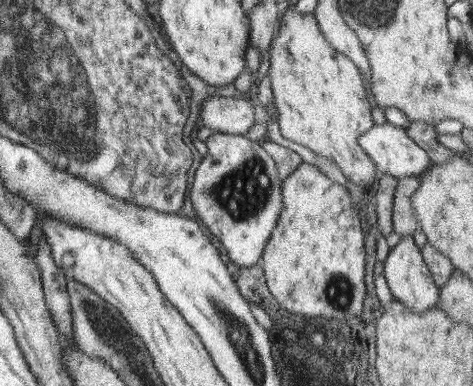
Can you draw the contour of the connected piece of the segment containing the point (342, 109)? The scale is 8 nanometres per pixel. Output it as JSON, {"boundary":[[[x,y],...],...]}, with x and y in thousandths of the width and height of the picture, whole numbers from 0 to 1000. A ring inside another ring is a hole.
{"boundary":[[[613,18],[598,34],[598,54],[588,93],[573,109],[564,187],[592,347],[702,412],[732,459],[780,495],[803,451],[786,407],[757,370],[757,352],[791,329],[757,176],[689,104],[658,36],[638,39]]]}

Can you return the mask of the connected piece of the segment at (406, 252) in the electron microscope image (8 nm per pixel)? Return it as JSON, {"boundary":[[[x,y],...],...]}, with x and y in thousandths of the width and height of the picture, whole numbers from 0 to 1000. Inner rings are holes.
{"boundary":[[[873,611],[850,614],[846,627],[822,648],[820,666],[812,684],[812,710],[831,772],[858,790],[875,808],[901,808],[913,793],[928,790],[932,777],[932,744],[918,731],[915,707],[909,705],[903,684],[892,674],[888,648],[875,632]]]}

